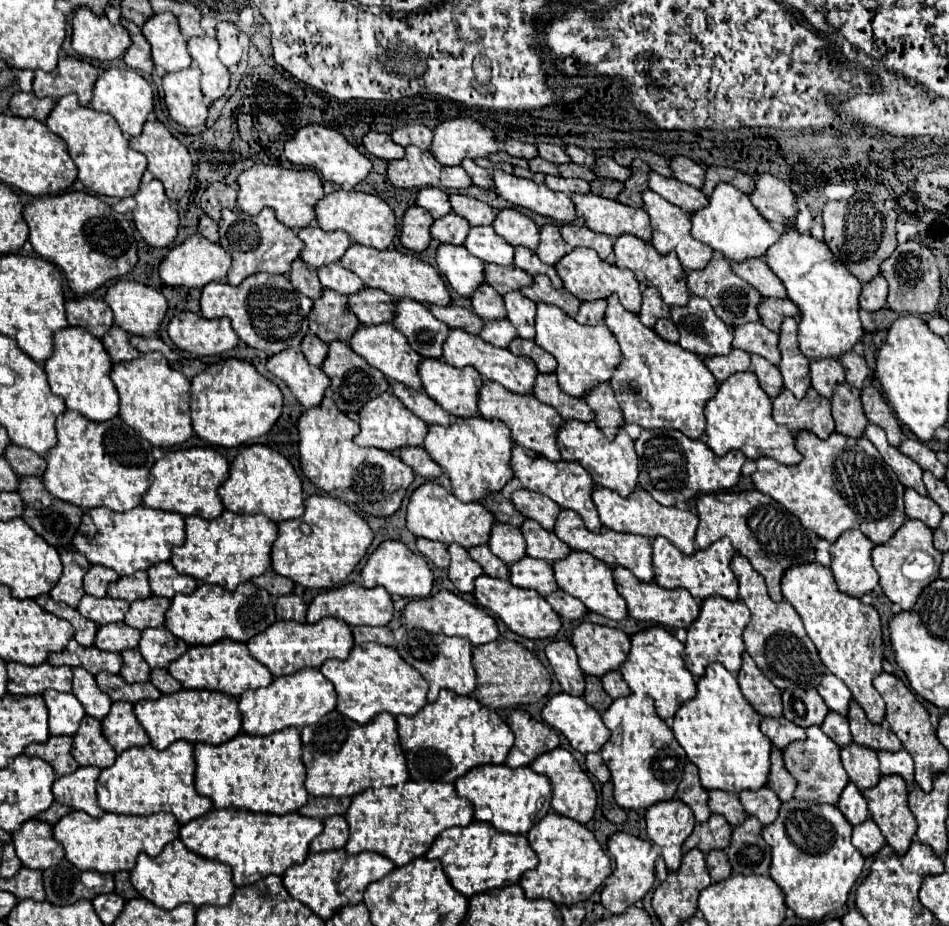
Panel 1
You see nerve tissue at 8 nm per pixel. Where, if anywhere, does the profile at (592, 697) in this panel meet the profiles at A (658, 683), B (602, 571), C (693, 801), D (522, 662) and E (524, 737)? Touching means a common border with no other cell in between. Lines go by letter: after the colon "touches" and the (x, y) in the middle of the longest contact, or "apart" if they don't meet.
A: apart
B: apart
C: apart
D: apart
E: apart

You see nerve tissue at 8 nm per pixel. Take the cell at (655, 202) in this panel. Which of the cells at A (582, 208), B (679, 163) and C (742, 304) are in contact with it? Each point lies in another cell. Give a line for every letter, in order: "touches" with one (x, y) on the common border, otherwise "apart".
A: touches (649, 222)
B: apart
C: touches (705, 264)

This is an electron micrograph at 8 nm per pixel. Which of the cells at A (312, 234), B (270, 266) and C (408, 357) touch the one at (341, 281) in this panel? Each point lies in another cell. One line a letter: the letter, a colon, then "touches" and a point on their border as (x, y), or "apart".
A: touches (327, 263)
B: apart
C: apart

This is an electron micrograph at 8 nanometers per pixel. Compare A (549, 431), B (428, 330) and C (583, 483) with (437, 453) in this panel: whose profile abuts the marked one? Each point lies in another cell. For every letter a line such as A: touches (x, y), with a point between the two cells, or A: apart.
A: touches (503, 423)
B: apart
C: touches (509, 462)

